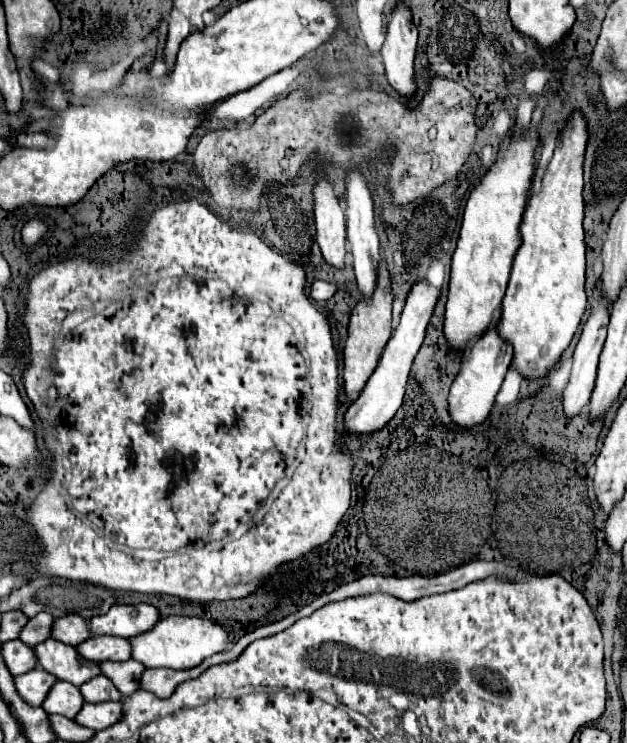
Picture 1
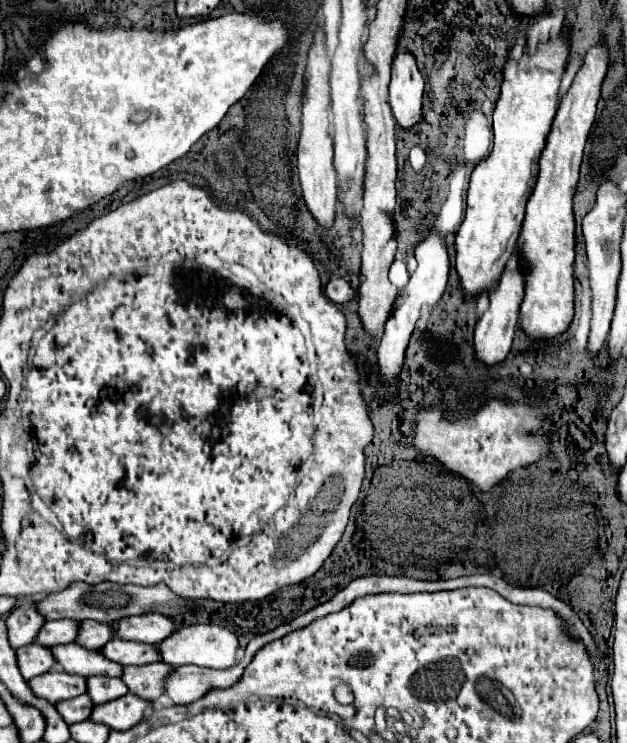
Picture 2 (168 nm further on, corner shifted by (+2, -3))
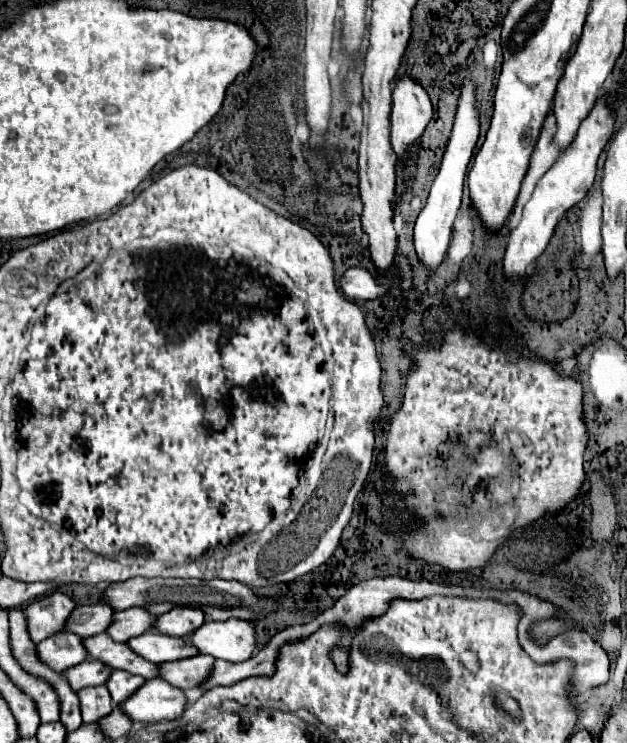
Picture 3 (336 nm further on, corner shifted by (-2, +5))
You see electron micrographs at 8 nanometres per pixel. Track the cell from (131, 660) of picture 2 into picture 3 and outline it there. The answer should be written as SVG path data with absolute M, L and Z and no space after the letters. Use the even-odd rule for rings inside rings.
M147 632L143 636L137 636L127 642L139 656L163 664L163 662L173 662L173 660L183 660L189 656L197 656L197 648L189 644L187 640L177 640L173 636L157 634L157 632Z

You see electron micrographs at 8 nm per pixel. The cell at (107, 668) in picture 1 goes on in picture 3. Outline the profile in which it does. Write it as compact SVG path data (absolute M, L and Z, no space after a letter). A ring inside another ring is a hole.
M193 656L187 660L177 660L171 664L161 664L159 666L159 678L167 680L169 684L181 688L181 690L189 690L189 688L197 688L201 684L201 680L205 680L205 676L209 676L209 668L213 668L213 656Z

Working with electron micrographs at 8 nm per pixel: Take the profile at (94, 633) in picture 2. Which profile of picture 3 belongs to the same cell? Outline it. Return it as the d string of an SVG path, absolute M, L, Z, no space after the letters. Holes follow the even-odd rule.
M127 608L113 616L113 622L109 626L109 636L115 642L127 642L135 636L141 636L155 626L155 616L151 616L145 608Z

